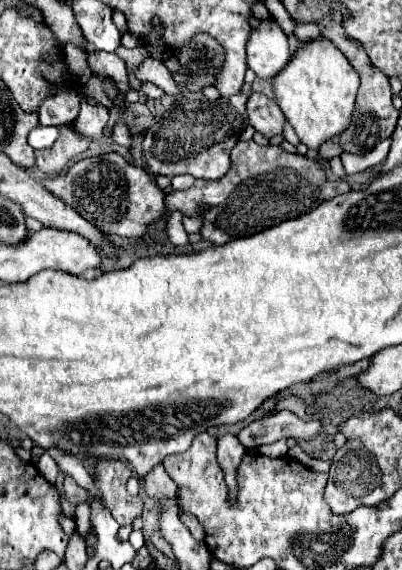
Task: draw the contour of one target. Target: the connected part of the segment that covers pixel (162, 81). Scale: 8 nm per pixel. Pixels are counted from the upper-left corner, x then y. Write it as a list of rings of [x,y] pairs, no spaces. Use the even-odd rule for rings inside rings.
[[[144,58],[142,64],[136,70],[136,78],[140,82],[152,82],[158,88],[162,88],[166,94],[172,94],[174,98],[182,98],[178,84],[172,80],[170,70],[164,66],[162,60],[156,58]]]

